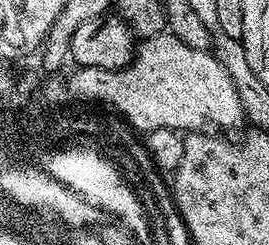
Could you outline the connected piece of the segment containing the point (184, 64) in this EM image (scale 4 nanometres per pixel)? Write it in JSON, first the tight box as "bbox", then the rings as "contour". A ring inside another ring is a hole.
{"bbox":[75,32,245,134],"contour":[[[170,32],[146,37],[138,45],[131,63],[123,68],[82,68],[75,86],[89,94],[89,102],[105,103],[102,105],[113,109],[134,131],[143,134],[163,128],[183,132],[214,128],[227,130],[223,128],[239,128],[245,124],[241,98],[237,96],[237,90],[233,90],[233,80],[217,57],[208,50],[193,50],[193,46],[185,45]]]}

